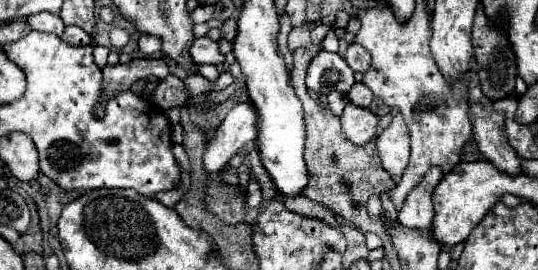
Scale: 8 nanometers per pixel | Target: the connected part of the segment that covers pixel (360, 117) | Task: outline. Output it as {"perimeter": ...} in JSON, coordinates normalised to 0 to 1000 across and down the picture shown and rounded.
{"perimeter":[[[649,378],[634,422],[638,489],[660,541],[675,541],[690,526],[701,504],[701,459],[704,459],[704,437],[690,407],[667,400]]]}

